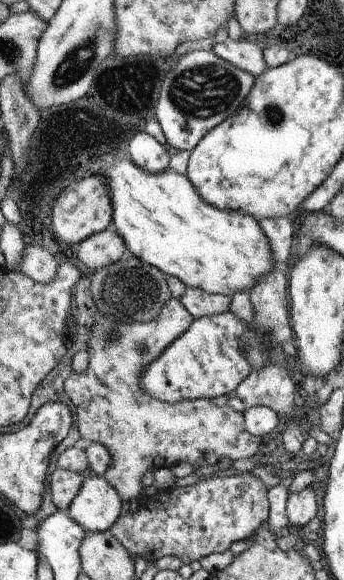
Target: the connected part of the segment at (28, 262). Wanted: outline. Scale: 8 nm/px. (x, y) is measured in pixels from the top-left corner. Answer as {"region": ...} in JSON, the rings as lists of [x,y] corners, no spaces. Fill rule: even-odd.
{"region":[[[25,245],[24,258],[17,271],[38,282],[49,283],[58,272],[56,258],[40,246]]]}

